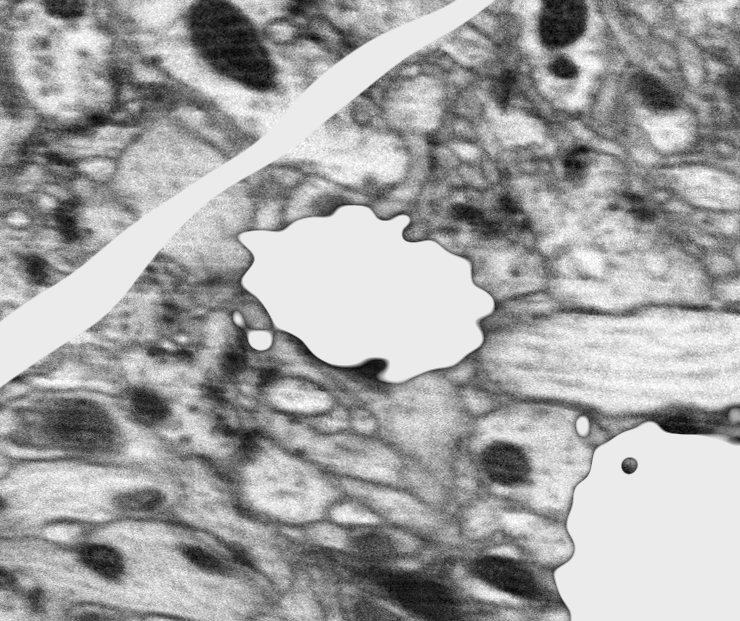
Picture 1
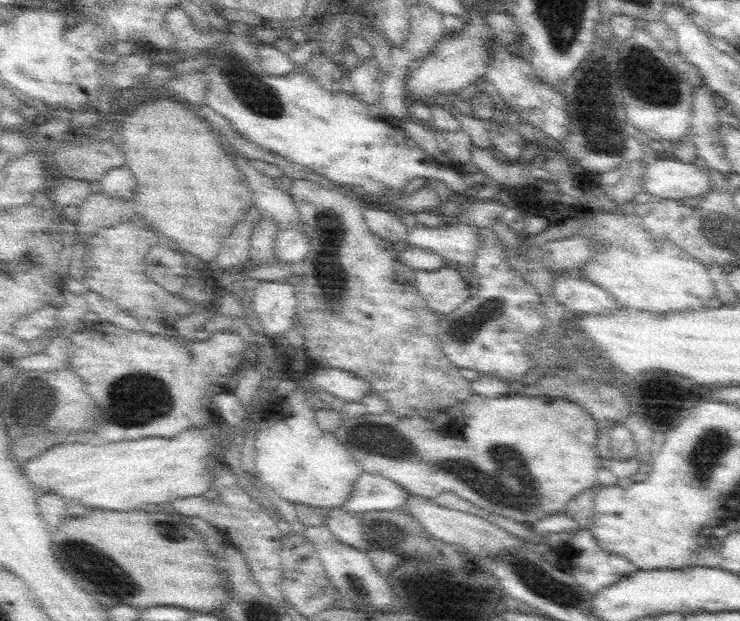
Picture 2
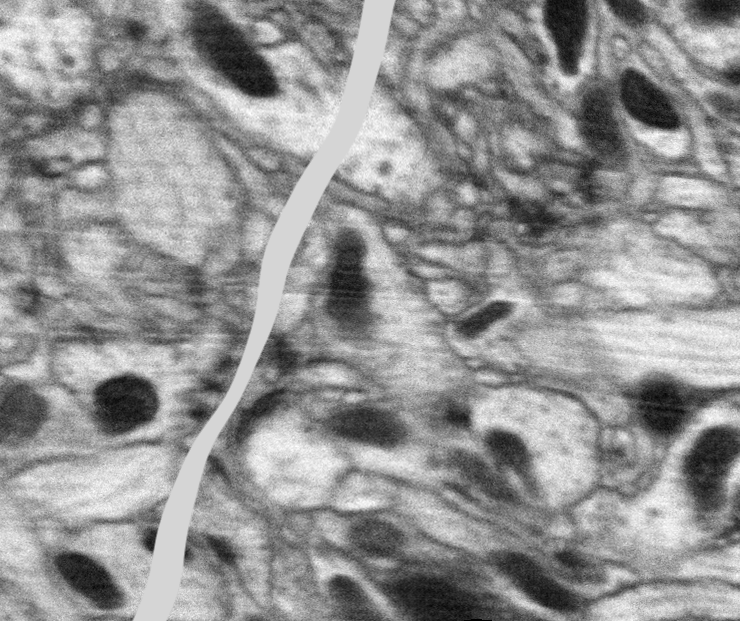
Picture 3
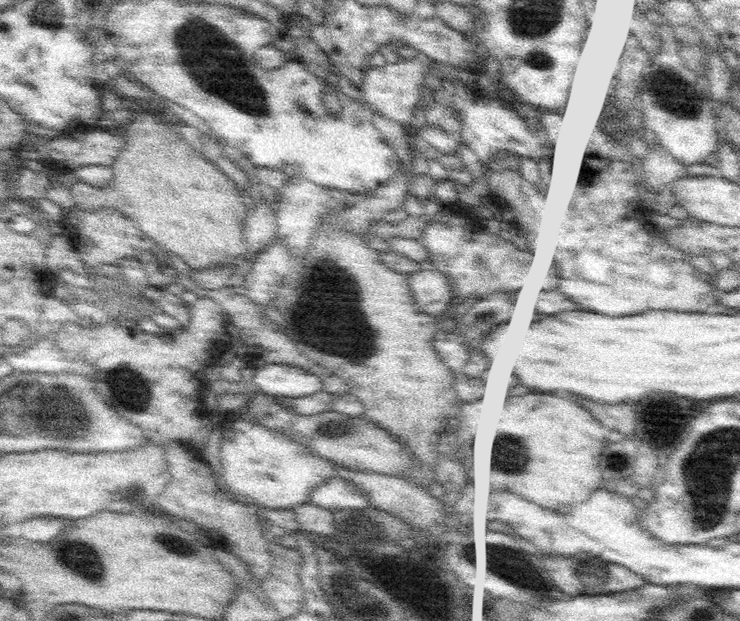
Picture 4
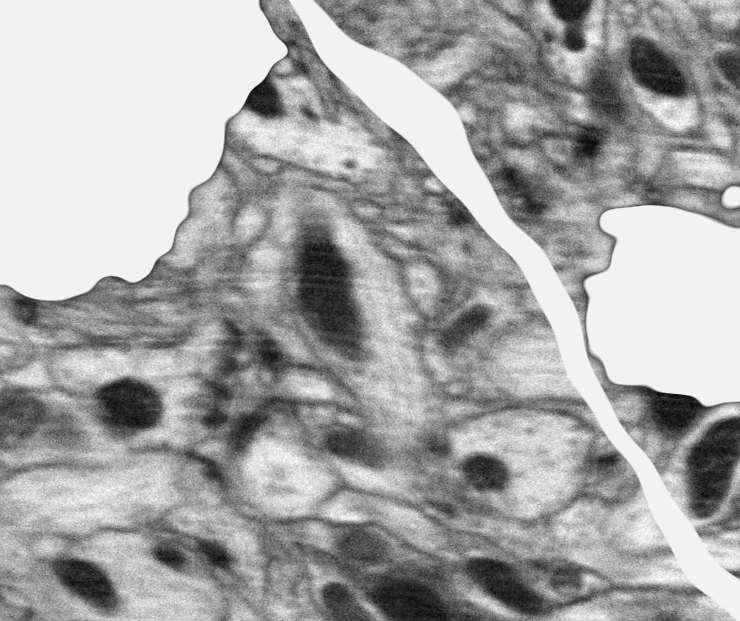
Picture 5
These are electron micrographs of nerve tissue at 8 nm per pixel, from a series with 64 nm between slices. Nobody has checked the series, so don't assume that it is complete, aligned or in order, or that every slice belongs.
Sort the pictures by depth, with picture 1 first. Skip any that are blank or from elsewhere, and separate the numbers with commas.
1, 4, 5, 3, 2

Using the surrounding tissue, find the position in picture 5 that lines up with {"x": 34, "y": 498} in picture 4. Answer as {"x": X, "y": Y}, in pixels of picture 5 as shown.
{"x": 40, "y": 519}

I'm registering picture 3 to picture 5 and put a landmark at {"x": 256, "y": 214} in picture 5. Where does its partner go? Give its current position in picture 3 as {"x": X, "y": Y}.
{"x": 265, "y": 221}

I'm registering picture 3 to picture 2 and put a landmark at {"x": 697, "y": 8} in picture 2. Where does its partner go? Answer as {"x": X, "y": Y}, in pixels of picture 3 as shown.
{"x": 688, "y": 39}

